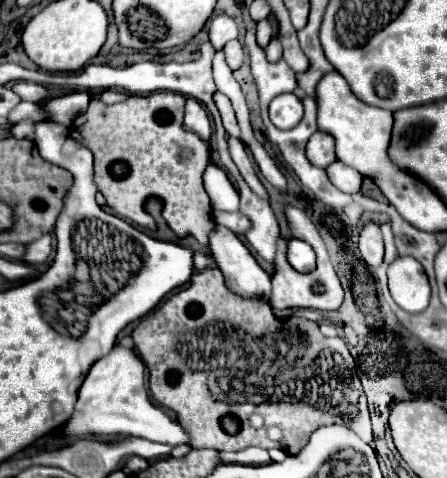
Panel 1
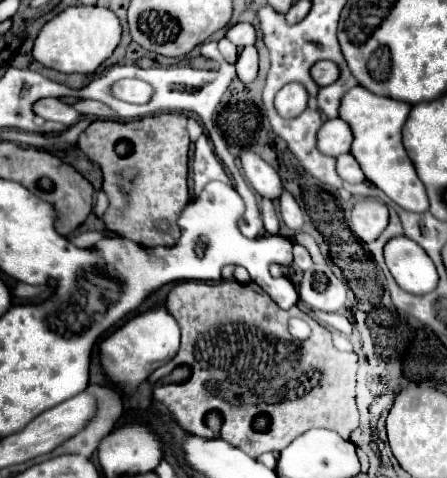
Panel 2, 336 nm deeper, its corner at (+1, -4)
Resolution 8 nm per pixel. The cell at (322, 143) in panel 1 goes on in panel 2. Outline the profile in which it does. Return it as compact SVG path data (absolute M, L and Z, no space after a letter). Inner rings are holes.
M333 118L327 120L319 134L317 134L317 148L327 154L327 156L339 156L351 150L351 142L353 142L353 132L351 126L341 120L341 118Z

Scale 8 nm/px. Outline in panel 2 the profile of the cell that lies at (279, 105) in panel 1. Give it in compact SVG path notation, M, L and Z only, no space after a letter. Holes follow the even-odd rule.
M287 84L275 96L275 108L283 118L295 118L307 108L307 90L303 84Z

